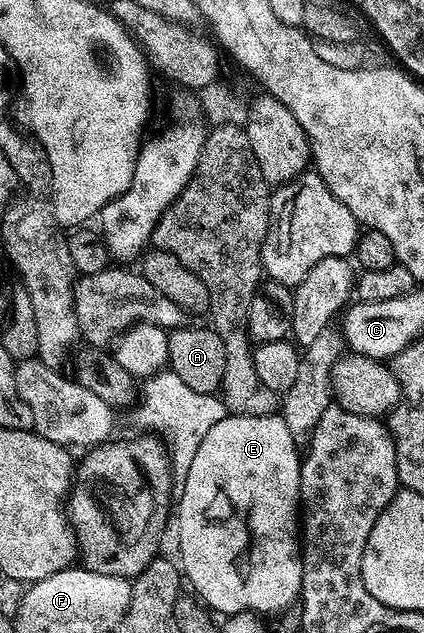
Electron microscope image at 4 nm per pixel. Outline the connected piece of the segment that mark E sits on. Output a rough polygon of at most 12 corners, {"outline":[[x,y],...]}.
{"outline":[[227,415],[176,497],[215,614],[302,591],[302,462],[281,415]]}

